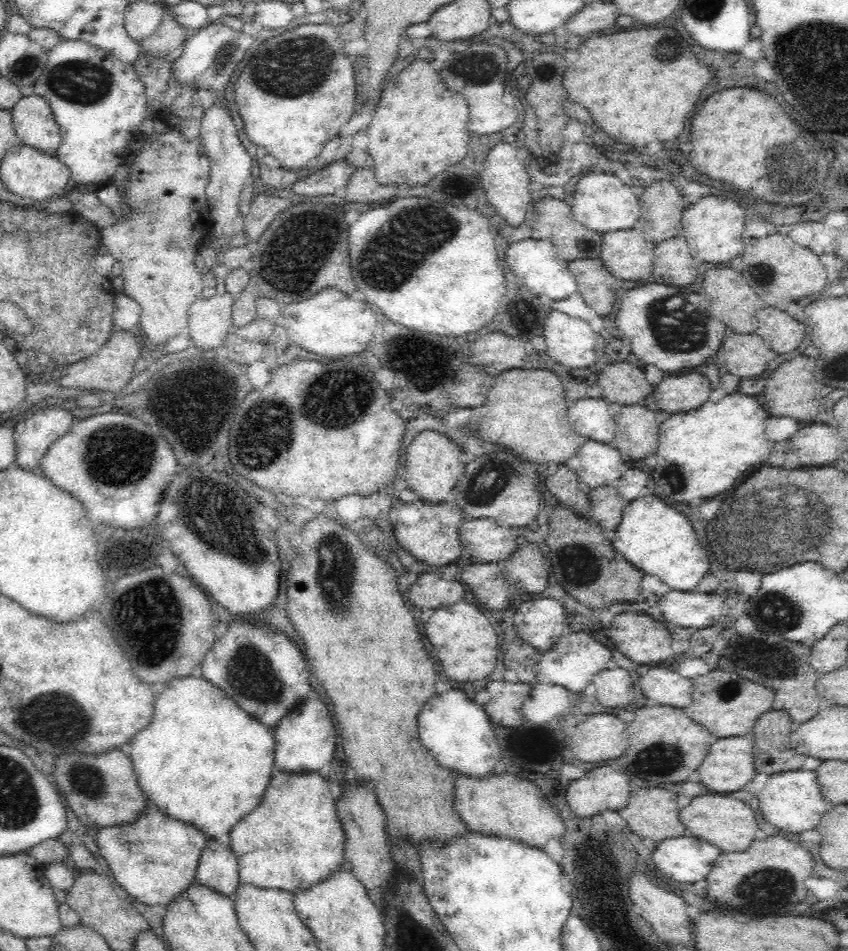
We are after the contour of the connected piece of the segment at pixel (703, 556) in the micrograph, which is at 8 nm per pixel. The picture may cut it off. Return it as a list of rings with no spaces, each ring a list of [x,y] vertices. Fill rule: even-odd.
[[[652,493],[636,498],[624,508],[620,525],[611,533],[613,547],[645,574],[658,576],[668,588],[694,591],[704,574],[710,570],[710,562],[708,552],[702,548],[692,527],[706,527],[707,522],[695,513],[687,517]]]

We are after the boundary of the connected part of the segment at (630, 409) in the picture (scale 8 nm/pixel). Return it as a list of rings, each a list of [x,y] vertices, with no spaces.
[[[638,404],[621,406],[621,409],[613,416],[616,434],[612,445],[624,449],[628,457],[636,461],[655,453],[659,443],[659,423],[656,422],[654,413],[647,407]]]

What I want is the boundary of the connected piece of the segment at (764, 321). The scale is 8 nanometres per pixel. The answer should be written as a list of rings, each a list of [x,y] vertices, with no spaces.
[[[766,304],[756,316],[758,324],[754,333],[761,336],[764,344],[777,354],[792,352],[802,342],[805,322],[798,322],[787,311]]]

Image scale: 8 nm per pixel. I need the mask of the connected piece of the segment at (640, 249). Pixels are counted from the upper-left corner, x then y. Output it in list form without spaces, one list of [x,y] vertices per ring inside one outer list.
[[[638,228],[603,233],[600,260],[620,280],[644,280],[652,274],[652,246]]]

